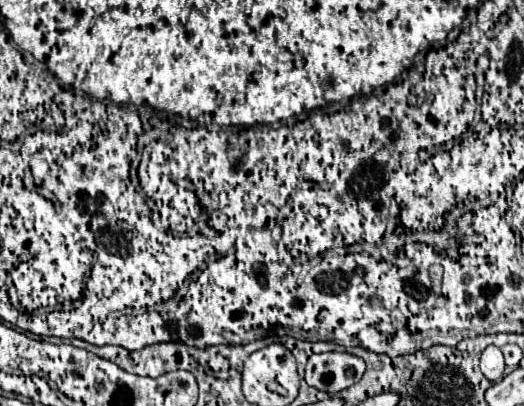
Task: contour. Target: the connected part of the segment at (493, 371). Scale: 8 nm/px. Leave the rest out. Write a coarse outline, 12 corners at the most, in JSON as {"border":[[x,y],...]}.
{"border":[[488,346],[480,370],[492,382],[504,374],[500,348]]}

